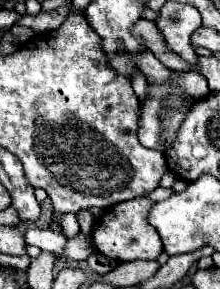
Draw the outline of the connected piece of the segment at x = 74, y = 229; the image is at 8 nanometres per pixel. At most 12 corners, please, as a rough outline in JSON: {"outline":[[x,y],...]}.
{"outline":[[76,214],[62,216],[66,238],[80,234]]}

